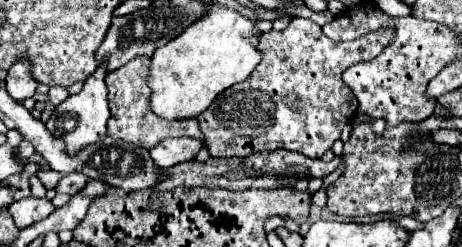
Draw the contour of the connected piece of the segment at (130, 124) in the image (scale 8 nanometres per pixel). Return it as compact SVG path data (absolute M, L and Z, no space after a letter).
M140 56L136 60L130 60L128 64L124 64L124 68L118 68L116 72L108 72L108 76L106 76L108 102L110 102L108 136L124 140L124 142L132 142L132 144L142 146L146 150L150 150L156 144L160 144L162 140L174 138L174 136L192 136L192 138L198 138L204 142L204 136L200 132L196 118L190 118L190 120L156 118L156 114L150 110L150 104L148 104L148 96L150 96L150 88L146 84L148 68L150 68L150 58Z

